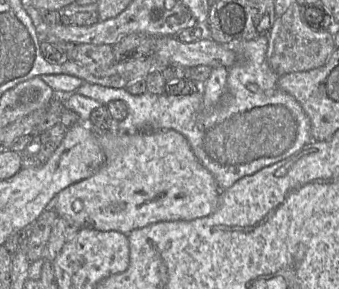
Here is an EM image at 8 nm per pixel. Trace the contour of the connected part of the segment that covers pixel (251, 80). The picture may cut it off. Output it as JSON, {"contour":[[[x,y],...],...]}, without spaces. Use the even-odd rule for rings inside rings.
{"contour":[[[261,35],[252,40],[233,40],[224,45],[234,51],[237,58],[235,64],[227,68],[226,90],[219,104],[213,109],[207,110],[204,107],[200,90],[178,96],[148,92],[132,95],[125,88],[105,87],[87,82],[84,82],[77,92],[64,97],[64,107],[75,111],[81,122],[88,125],[90,114],[95,108],[114,100],[123,101],[127,106],[128,114],[124,120],[116,123],[114,130],[134,134],[172,129],[181,133],[188,140],[200,163],[213,175],[219,189],[227,190],[239,179],[297,154],[312,141],[312,137],[310,119],[300,103],[278,87],[280,76],[271,69],[266,60],[268,35]]]}

